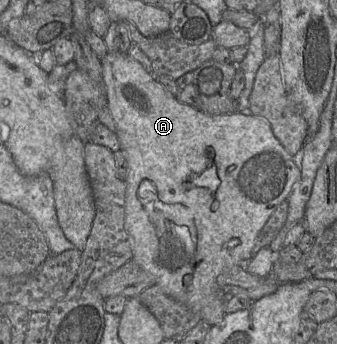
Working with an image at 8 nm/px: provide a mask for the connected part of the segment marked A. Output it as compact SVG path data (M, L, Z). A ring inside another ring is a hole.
M121 51L108 52L101 60L102 79L107 106L116 125L115 134L120 143L128 168L125 178L125 229L132 247L132 260L154 279L154 285L173 299L183 303L211 326L219 324L225 315L226 295L217 284L217 277L234 266L246 267L253 257L252 249L263 226L276 208L290 195L294 185L300 180L301 171L296 158L292 157L275 137L269 122L248 112L234 112L210 115L190 105L184 104L169 93L151 73L139 62Z

